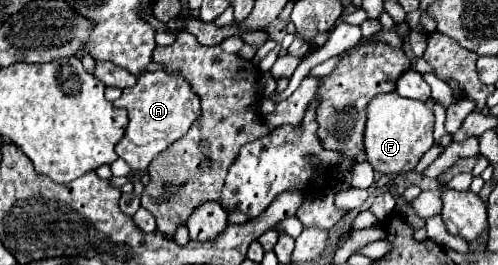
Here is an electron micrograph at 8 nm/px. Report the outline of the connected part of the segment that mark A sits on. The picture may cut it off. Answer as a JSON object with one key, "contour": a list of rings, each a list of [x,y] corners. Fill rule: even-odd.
{"contour":[[[157,71],[141,75],[137,85],[123,89],[123,95],[113,105],[123,107],[129,113],[129,125],[115,151],[129,163],[131,169],[145,169],[161,151],[181,139],[181,135],[187,135],[195,119],[201,117],[201,99],[179,71]]]}

